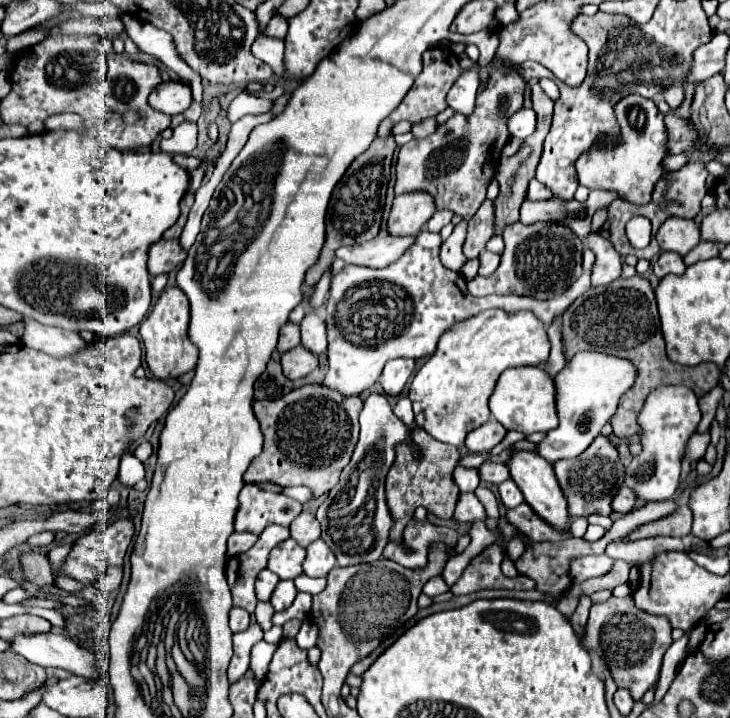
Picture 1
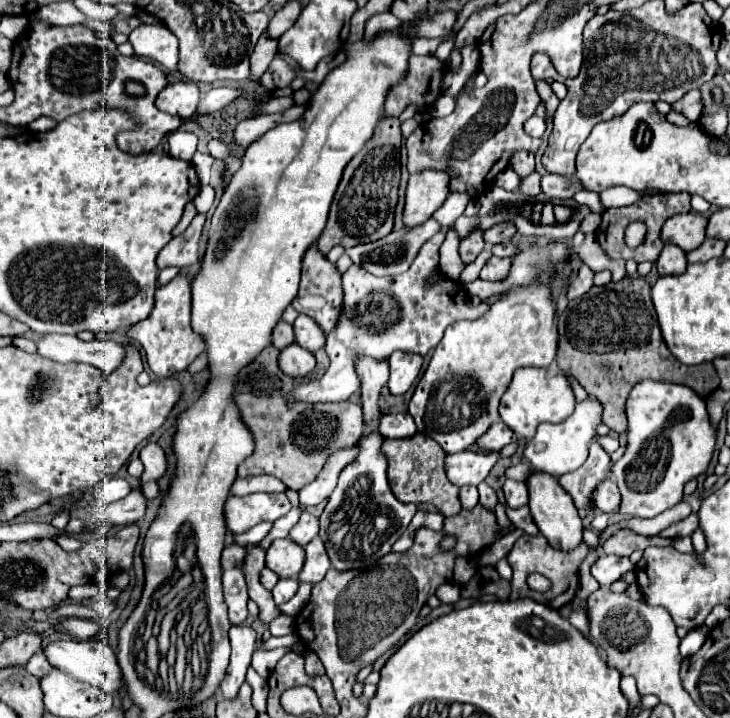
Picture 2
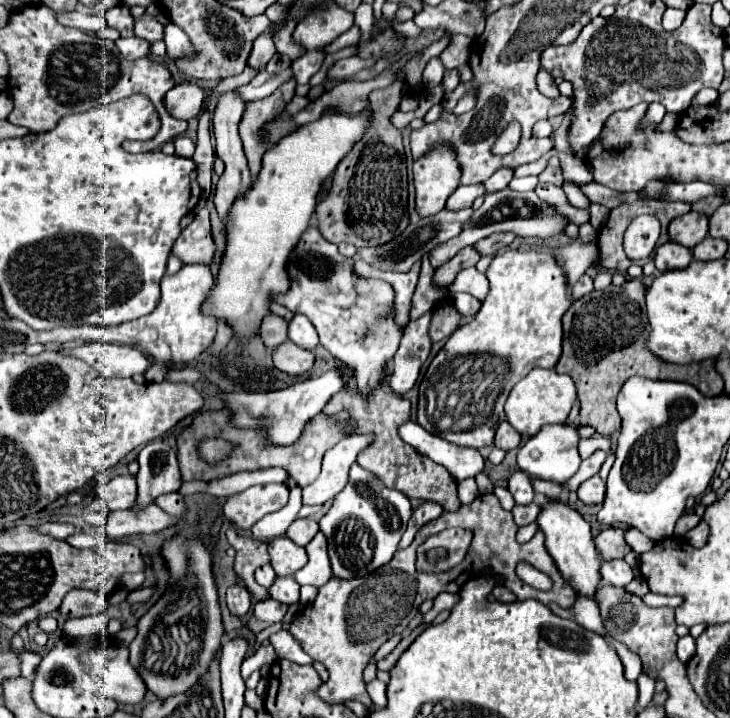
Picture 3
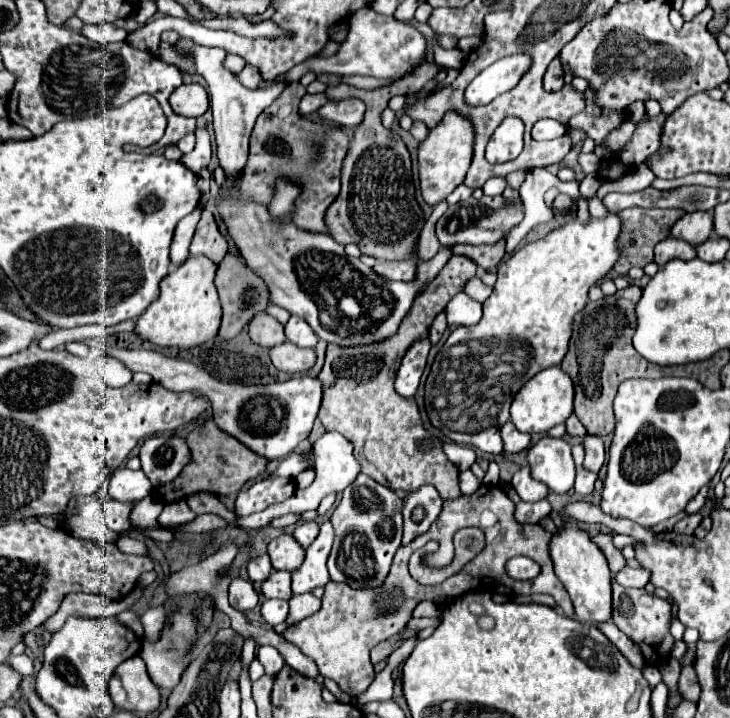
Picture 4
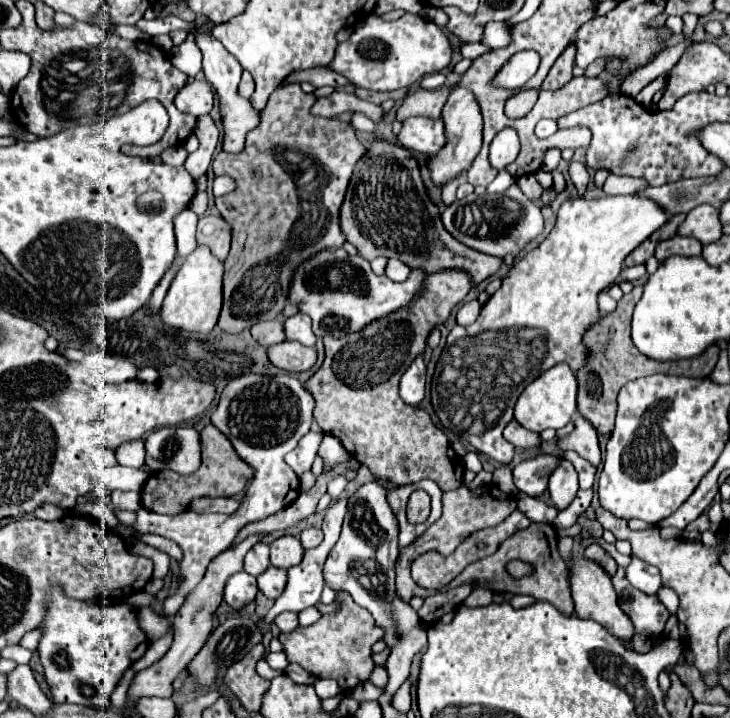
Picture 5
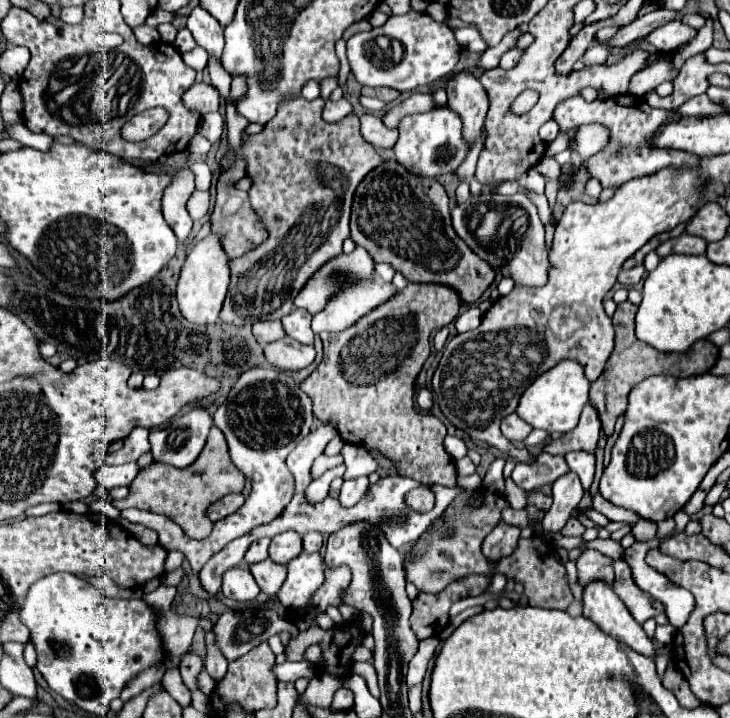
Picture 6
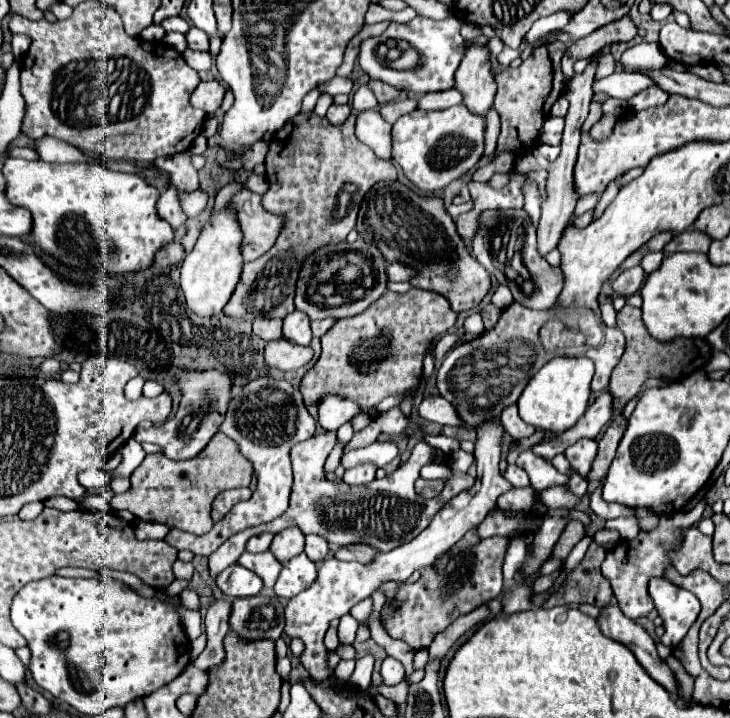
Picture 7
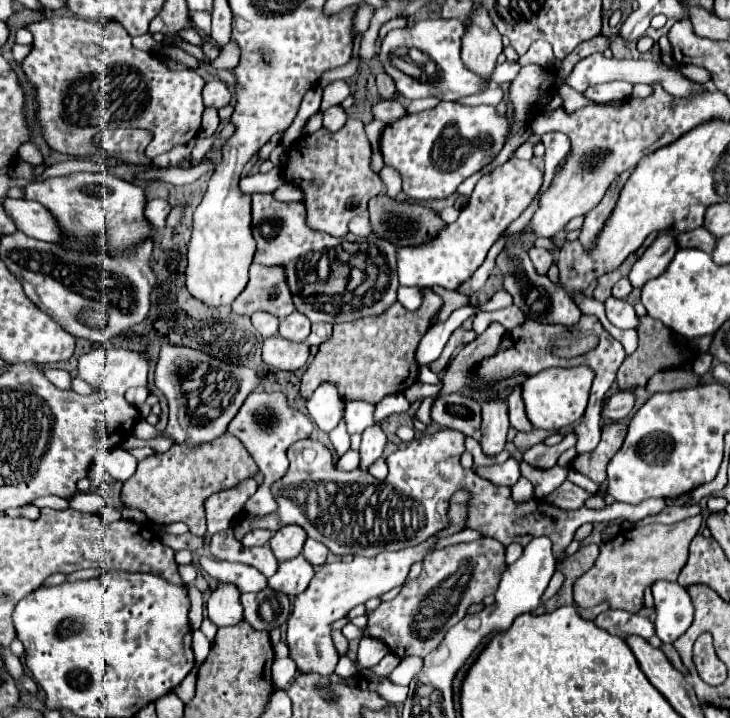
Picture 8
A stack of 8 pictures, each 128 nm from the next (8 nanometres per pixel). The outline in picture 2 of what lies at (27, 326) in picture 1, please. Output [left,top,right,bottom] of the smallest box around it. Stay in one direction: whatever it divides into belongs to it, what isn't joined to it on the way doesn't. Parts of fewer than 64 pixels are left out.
[38,334,124,374]

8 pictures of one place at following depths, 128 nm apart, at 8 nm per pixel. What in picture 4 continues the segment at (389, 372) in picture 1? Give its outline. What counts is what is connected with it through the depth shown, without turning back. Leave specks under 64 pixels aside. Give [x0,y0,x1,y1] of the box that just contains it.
[394,338,432,398]

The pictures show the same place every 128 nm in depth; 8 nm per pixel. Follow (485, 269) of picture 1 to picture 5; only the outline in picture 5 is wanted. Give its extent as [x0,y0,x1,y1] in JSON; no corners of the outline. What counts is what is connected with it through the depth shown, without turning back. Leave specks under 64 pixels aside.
[432,196,668,464]

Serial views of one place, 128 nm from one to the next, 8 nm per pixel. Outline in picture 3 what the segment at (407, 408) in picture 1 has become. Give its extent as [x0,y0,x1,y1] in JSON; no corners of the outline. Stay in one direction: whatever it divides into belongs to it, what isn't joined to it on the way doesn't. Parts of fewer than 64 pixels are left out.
[302,422,484,504]

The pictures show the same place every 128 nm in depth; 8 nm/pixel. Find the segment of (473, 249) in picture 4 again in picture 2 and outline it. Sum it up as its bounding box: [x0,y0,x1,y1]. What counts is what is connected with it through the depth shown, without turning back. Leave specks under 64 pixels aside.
[484,222,516,244]

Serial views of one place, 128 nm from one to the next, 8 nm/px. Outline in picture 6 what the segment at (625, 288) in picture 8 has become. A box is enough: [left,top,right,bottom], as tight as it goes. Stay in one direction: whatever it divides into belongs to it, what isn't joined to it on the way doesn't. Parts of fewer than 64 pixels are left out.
[618,266,646,286]

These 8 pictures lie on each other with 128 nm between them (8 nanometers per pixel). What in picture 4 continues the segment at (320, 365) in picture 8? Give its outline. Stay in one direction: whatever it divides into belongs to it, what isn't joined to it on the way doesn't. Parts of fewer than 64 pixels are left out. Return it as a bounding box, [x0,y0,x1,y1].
[318,256,476,500]

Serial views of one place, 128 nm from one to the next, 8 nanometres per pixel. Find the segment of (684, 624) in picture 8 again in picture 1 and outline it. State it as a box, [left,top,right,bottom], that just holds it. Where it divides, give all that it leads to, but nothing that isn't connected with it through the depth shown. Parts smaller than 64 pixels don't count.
[570,554,614,582]

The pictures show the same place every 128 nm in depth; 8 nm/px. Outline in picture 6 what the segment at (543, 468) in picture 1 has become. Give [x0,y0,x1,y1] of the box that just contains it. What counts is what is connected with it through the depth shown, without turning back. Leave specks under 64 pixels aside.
[582,582,654,654]

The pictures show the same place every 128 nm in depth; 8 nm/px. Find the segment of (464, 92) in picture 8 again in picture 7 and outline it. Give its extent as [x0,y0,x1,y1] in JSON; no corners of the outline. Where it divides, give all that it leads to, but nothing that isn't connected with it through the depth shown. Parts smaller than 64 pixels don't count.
[358,16,466,94]

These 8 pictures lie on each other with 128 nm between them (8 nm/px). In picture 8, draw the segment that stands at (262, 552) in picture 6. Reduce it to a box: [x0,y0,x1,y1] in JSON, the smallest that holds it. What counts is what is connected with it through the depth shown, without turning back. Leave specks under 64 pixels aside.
[242,530,272,546]

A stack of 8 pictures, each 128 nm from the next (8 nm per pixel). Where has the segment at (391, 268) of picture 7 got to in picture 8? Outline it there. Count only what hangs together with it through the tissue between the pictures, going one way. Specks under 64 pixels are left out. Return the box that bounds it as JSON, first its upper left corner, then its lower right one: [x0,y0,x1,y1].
[398,166,542,290]

